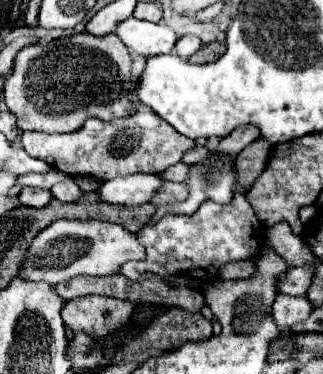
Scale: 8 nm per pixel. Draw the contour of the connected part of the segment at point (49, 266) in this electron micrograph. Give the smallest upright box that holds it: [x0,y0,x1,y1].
[20,220,146,286]

